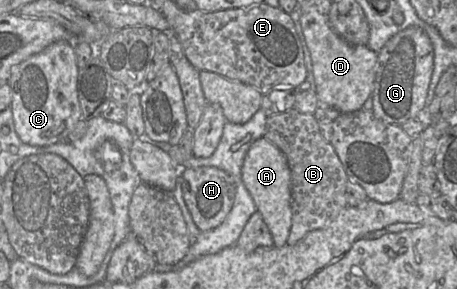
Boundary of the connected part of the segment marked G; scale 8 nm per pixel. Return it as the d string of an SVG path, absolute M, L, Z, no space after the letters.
M410 26L391 37L377 55L372 112L389 124L402 125L418 114L424 114L428 88L434 68L434 50L428 35Z

